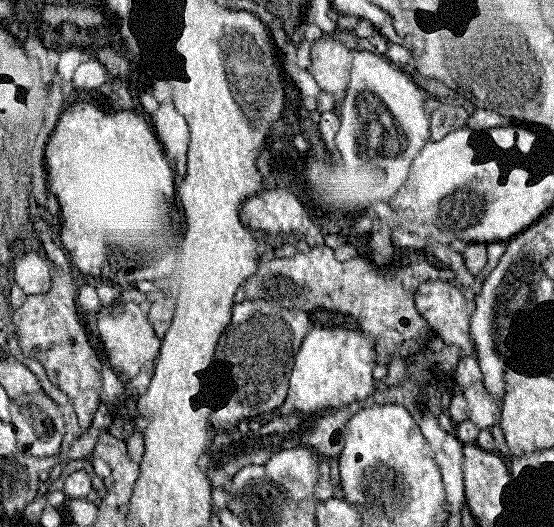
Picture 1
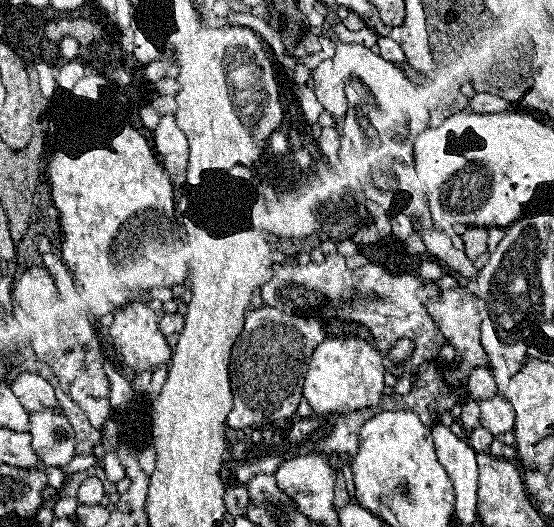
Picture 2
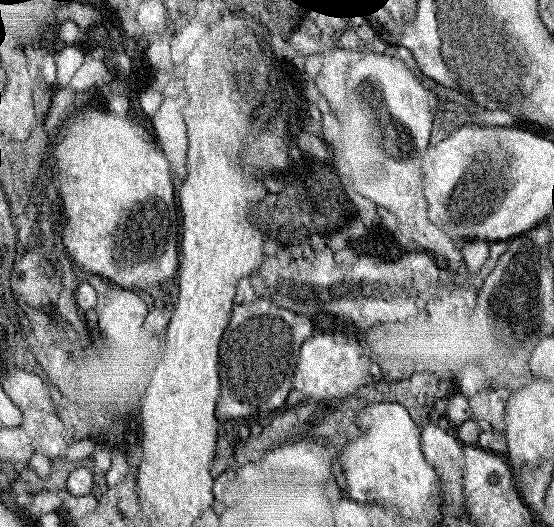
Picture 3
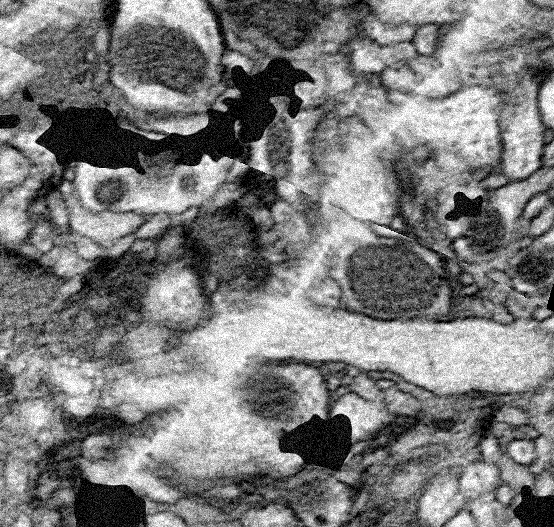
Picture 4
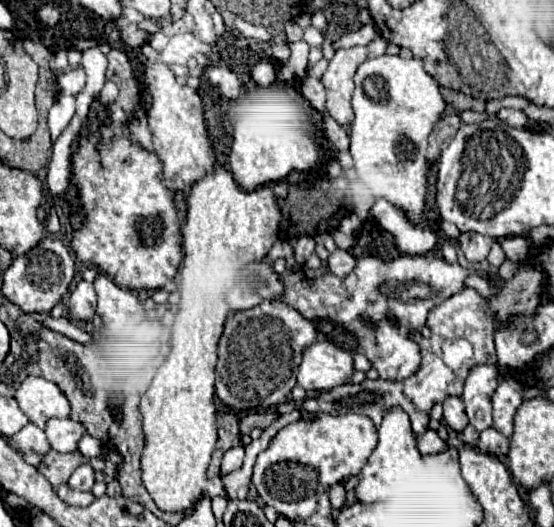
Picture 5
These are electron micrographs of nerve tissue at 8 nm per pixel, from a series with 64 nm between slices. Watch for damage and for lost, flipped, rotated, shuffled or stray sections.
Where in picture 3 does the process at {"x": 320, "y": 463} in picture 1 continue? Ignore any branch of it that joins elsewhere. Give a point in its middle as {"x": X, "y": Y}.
{"x": 333, "y": 492}

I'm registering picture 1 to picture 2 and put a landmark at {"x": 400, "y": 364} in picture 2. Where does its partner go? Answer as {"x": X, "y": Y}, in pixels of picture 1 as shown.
{"x": 388, "y": 356}

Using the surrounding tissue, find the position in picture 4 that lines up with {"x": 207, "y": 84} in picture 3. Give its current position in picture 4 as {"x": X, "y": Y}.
{"x": 111, "y": 356}

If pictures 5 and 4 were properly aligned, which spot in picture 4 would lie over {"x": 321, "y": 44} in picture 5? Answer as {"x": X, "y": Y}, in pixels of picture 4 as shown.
{"x": 66, "y": 244}

